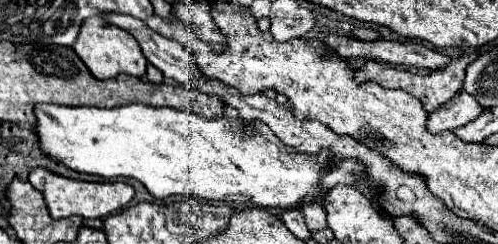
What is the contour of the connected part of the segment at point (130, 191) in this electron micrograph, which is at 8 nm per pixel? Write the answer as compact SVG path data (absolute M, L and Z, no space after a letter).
M42 168L32 170L28 180L36 190L42 192L46 206L48 206L48 212L54 220L68 218L68 216L106 218L106 216L122 210L134 198L134 188L126 182L82 182L82 180L62 178L58 174L42 170Z

